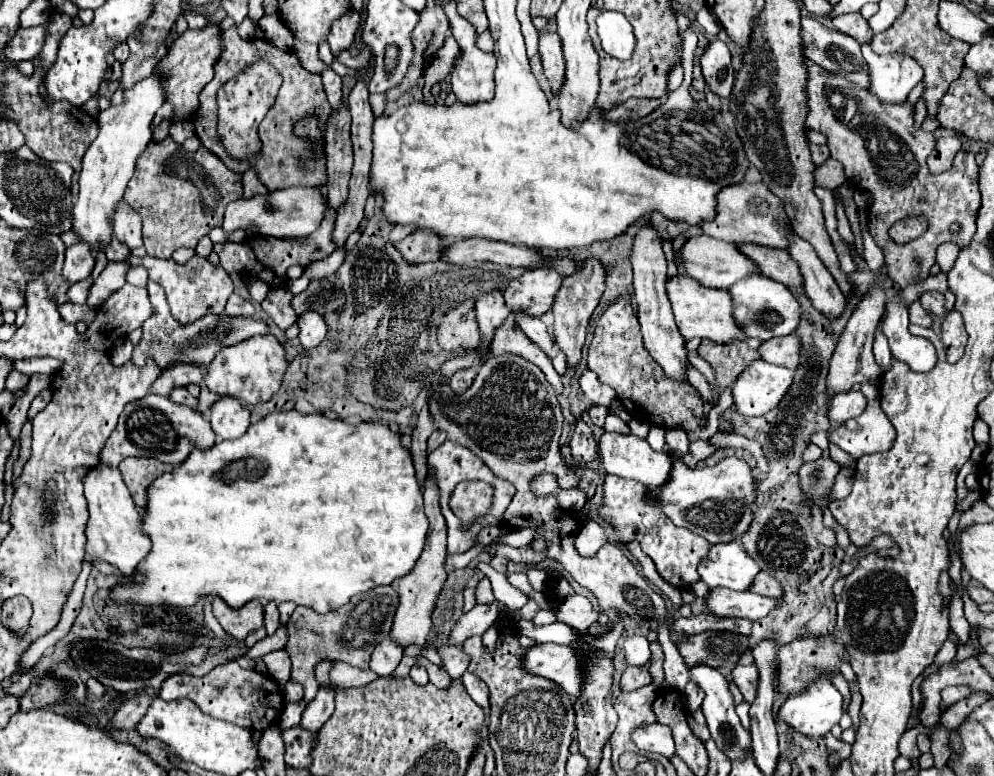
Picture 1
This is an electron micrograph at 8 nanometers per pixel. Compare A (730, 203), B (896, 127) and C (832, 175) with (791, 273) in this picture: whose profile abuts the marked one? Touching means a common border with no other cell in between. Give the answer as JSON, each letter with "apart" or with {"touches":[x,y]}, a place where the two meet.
{"A":{"touches":[762,245]},"B":"apart","C":"apart"}

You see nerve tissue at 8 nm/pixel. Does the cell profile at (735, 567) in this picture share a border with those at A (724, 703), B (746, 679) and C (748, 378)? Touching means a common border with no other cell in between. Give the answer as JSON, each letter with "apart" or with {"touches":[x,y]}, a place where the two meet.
{"A":"apart","B":"apart","C":"apart"}

